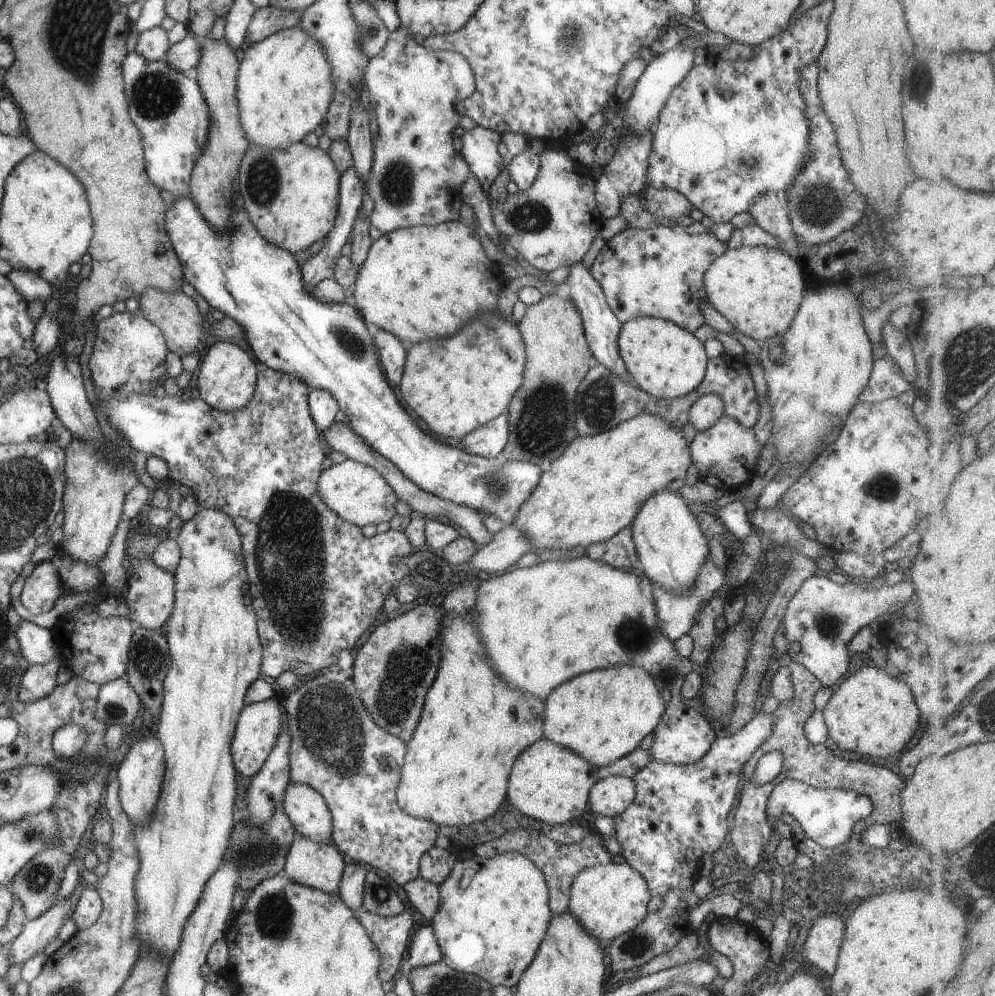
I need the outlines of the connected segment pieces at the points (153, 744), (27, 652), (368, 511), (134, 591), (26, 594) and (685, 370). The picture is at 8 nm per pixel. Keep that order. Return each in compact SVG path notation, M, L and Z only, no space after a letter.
M153 735L140 738L118 763L116 779L118 799L131 823L147 823L152 815L164 775L164 752L159 739Z
M22 620L15 631L20 655L30 664L43 664L55 658L58 648L49 629Z
M345 459L322 470L317 479L317 494L337 516L359 527L365 524L379 524L396 513L396 494L383 477L370 466Z
M151 558L140 561L133 569L130 577L127 577L127 591L124 594L124 602L128 608L128 618L134 626L161 630L164 622L169 618L174 603L174 576L166 570L161 570Z
M40 561L24 578L18 597L29 614L37 615L51 609L53 601L64 593L58 570L49 561Z
M635 317L620 323L618 351L635 386L660 399L674 399L692 391L706 373L708 361L703 343L693 333L655 317Z

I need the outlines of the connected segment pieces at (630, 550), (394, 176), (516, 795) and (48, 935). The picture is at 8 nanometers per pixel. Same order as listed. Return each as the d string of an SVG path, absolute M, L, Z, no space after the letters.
M631 525L624 526L603 544L588 544L584 554L615 568L638 569L639 565Z
M400 25L399 28L388 33L383 48L368 60L364 68L362 82L368 88L369 105L371 111L373 111L377 125L377 132L372 139L372 162L368 170L368 177L366 178L366 195L373 200L373 207L368 217L370 225L377 228L381 233L388 233L403 227L415 225L435 226L447 221L457 221L457 218L459 218L459 207L463 204L460 188L470 172L463 157L453 149L451 141L458 132L457 122L461 118L460 114L455 110L455 103L465 100L474 89L474 76L467 61L460 54L451 51L433 51L423 48L423 45L416 44L413 36L407 32L407 29L403 25Z
M539 739L523 749L513 761L506 799L522 815L551 826L565 824L582 816L588 806L588 792L598 780L598 768L568 748Z
M68 897L61 903L55 903L37 919L26 921L21 932L12 940L9 949L10 965L23 963L55 938L61 926L61 918L71 914L74 897Z

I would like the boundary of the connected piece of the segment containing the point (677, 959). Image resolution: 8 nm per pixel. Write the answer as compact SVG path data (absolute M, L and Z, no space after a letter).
M691 930L678 941L675 941L674 945L667 952L657 955L638 968L632 968L631 970L638 971L637 977L642 977L649 973L655 973L675 965L683 964L705 954L705 951L697 943L696 933Z

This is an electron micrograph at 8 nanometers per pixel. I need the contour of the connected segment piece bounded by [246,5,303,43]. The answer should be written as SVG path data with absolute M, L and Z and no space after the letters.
M267 5L256 9L246 28L246 37L254 43L281 29L295 27L302 16L301 11L284 11Z

